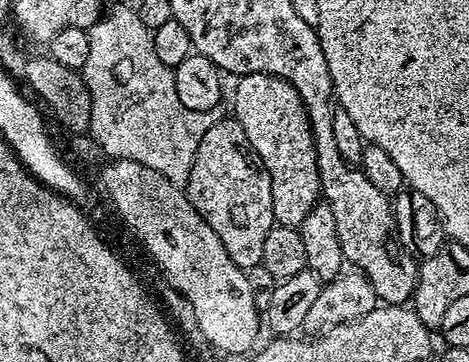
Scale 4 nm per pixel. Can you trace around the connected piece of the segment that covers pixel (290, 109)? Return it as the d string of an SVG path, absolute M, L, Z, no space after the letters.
M246 73L237 81L240 82L232 97L234 116L272 180L275 224L298 227L322 197L308 111L298 91L286 79L269 73Z

